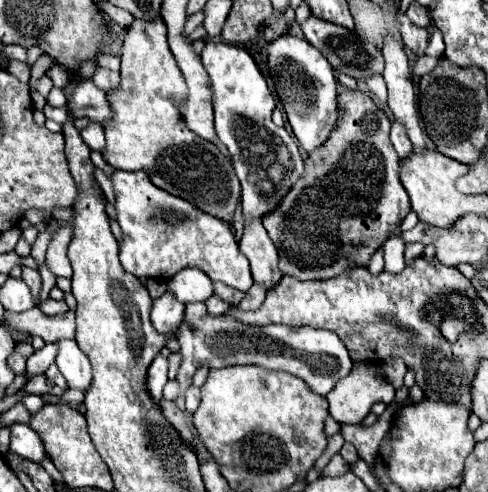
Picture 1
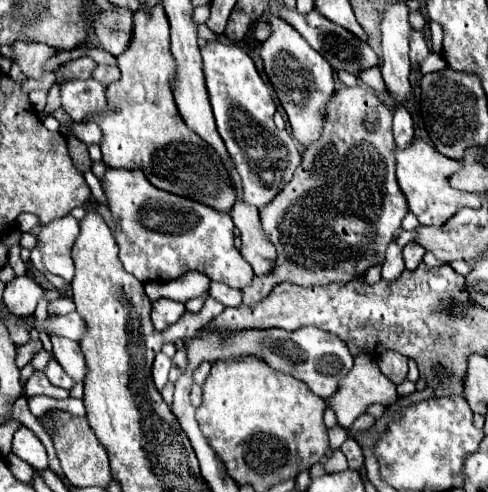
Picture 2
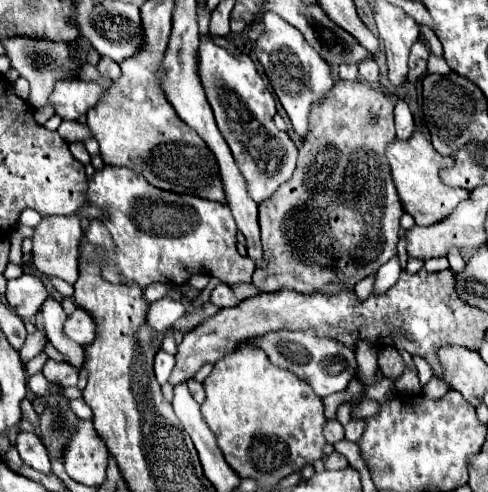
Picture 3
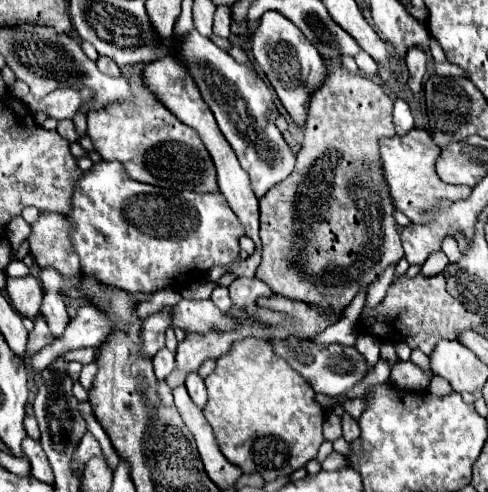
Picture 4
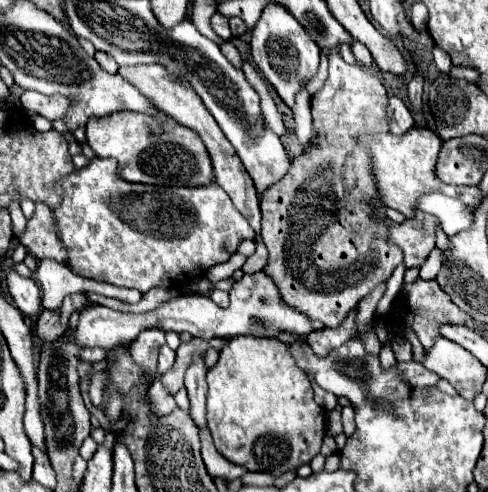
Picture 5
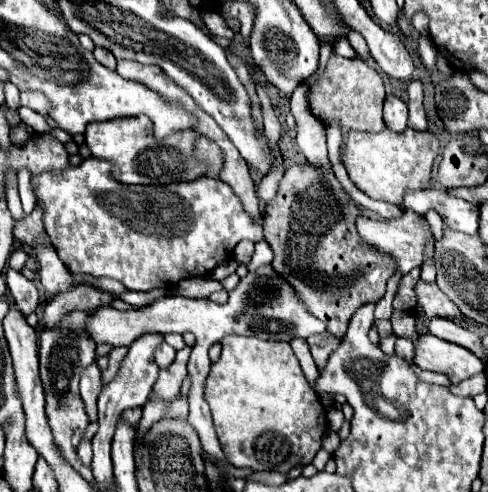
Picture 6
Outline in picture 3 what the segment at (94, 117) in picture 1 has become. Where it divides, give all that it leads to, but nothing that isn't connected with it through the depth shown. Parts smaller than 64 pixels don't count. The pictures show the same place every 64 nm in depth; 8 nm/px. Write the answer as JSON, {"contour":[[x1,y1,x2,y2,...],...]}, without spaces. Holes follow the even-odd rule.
{"contour":[[60,82,56,84,52,96,48,98,48,104,54,106,56,114,64,120,78,120,82,114,86,114,92,106,98,104,102,96,102,88,92,82]]}

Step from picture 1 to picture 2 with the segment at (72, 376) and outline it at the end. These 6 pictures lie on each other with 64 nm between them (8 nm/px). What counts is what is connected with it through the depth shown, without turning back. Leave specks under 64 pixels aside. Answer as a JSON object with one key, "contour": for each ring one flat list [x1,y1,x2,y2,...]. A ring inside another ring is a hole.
{"contour":[[52,334,52,344,54,344,54,358,62,364,62,368,76,380,84,380,86,366,84,366,84,354,80,350,80,344,62,336]]}

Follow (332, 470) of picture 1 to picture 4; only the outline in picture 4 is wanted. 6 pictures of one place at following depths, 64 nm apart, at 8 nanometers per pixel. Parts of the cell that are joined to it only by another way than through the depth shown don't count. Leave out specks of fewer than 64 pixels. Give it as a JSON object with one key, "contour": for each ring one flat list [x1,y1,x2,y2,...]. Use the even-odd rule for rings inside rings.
{"contour":[[332,452,332,454,322,462,322,468,324,468,324,470,340,470,340,468,344,468,344,456,338,454,338,452]]}

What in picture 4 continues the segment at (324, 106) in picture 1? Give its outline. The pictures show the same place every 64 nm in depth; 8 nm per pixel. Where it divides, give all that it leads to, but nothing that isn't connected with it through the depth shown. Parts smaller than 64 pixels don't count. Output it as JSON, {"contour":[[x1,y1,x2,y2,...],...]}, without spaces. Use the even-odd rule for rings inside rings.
{"contour":[[276,10,264,12,260,18,260,24,252,36,252,54,254,60,260,64,262,72,266,74,268,82,274,86,280,102,288,110,288,114,294,118,298,126,304,124,304,104,308,102,314,88,320,88,326,80,326,66,314,44,288,20]]}

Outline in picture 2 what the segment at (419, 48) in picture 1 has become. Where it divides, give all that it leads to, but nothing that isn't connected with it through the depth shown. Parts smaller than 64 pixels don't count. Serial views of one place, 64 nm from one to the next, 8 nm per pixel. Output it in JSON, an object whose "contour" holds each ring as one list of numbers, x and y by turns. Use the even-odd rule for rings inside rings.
{"contour":[[412,32,410,36,410,64,412,64,412,70,420,70,420,64,426,60,426,56,430,54,430,48,424,40,424,34,422,32]]}

